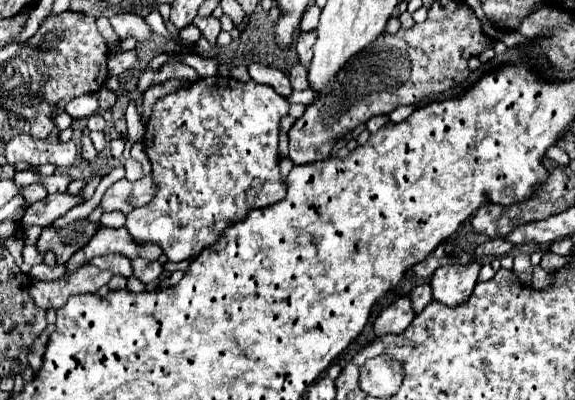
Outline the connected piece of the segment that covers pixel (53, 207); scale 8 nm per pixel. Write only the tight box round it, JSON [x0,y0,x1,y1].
[23,192,83,230]

